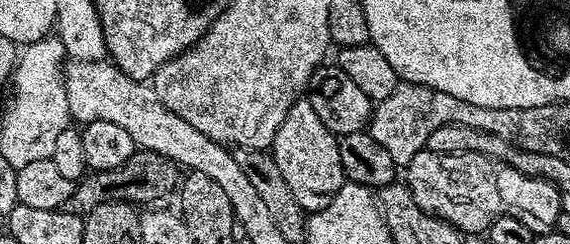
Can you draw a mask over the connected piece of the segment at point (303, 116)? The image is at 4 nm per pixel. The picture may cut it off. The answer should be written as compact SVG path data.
M307 100L297 101L287 112L273 141L271 153L275 164L279 164L279 172L283 172L283 180L287 180L287 185L291 187L295 200L299 200L299 204L306 212L327 208L327 204L331 204L335 192L339 192L339 188L347 181L343 172L343 164L339 160L338 135L333 134L327 128L327 124L323 124L323 120L319 120L315 108L311 108L311 104Z

